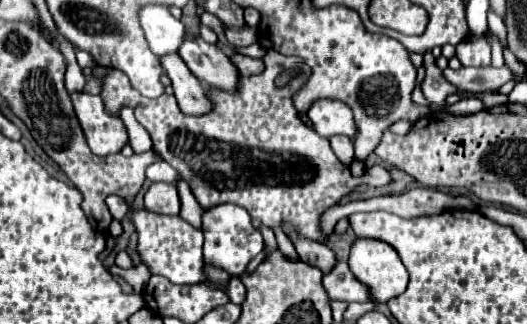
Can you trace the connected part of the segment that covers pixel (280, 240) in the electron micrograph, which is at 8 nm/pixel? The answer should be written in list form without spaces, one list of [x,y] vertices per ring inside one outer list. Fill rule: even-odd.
[[[275,227],[273,231],[280,251],[292,261],[298,261],[299,256],[297,255],[295,247],[286,234],[284,234],[283,230],[280,227]]]

